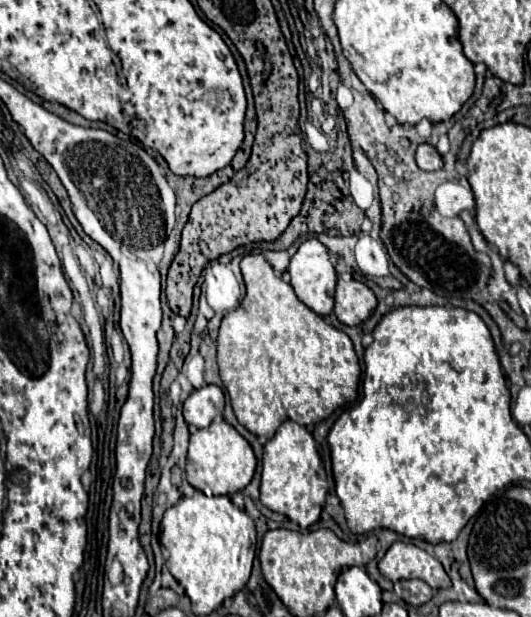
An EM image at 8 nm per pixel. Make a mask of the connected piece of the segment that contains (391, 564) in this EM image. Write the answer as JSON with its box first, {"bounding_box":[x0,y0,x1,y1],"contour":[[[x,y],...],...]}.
{"bounding_box":[379,542,451,590],"contour":[[[395,542],[387,550],[387,554],[379,560],[379,572],[391,582],[419,578],[427,582],[433,590],[451,588],[451,580],[443,570],[441,562],[429,556],[425,550],[405,542]]]}

